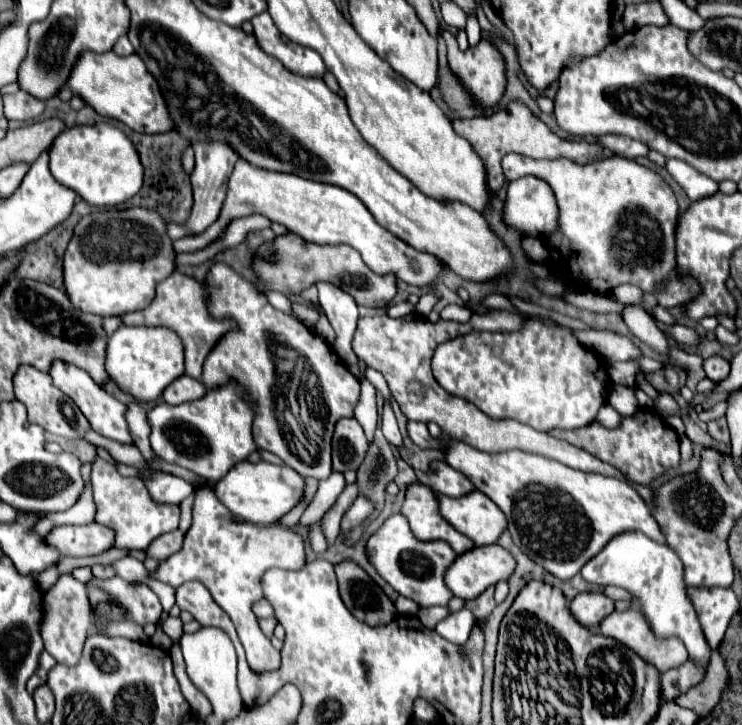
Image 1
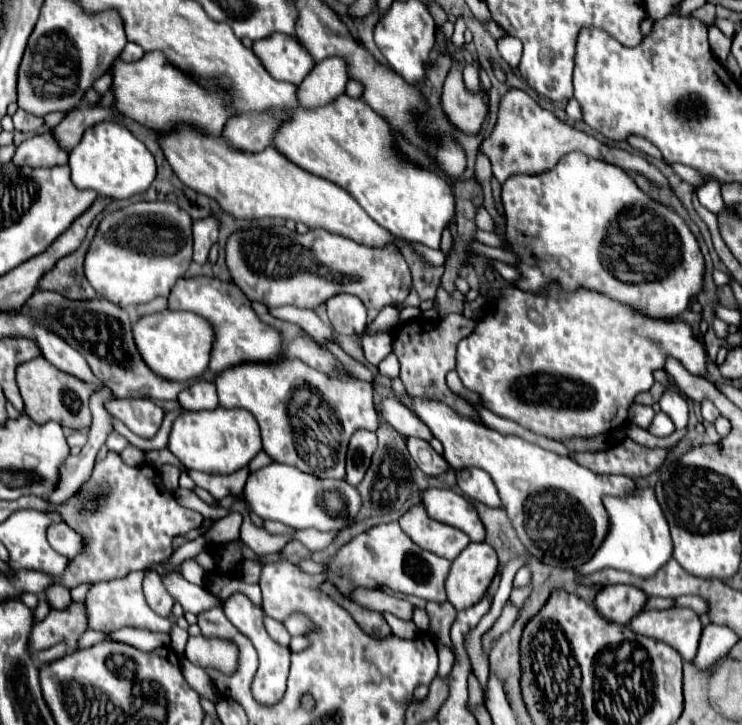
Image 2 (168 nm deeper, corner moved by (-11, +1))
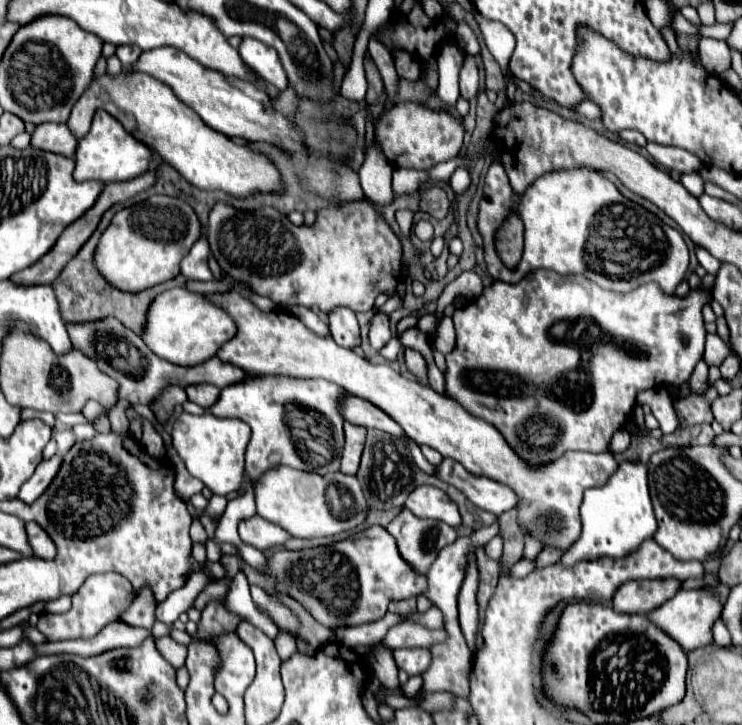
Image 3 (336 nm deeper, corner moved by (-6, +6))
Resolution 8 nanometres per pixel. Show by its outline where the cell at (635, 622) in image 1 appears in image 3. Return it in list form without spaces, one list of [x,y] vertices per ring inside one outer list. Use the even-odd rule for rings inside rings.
[[[688,580],[682,582],[680,589],[685,590],[680,590],[674,598],[670,598],[660,608],[650,612],[648,620],[652,624],[656,624],[658,628],[662,628],[666,634],[670,634],[684,650],[690,652],[694,648],[702,648],[702,646],[708,646],[708,644],[714,642],[712,626],[722,614],[722,602],[712,590],[702,590],[702,588],[691,590],[699,588],[688,588]]]

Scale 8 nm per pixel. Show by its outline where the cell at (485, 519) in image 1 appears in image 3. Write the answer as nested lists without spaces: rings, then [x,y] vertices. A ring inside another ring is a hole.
[[[418,486],[406,500],[406,508],[418,518],[442,520],[450,526],[460,526],[462,518],[456,504],[434,486]]]

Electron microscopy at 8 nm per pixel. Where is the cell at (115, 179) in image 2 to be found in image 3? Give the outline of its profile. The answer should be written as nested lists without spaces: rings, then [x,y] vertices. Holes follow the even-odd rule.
[[[96,110],[90,132],[78,142],[74,178],[78,182],[82,180],[102,180],[102,182],[132,180],[148,170],[150,158],[152,158],[152,150],[146,144],[138,142],[132,134],[128,134],[114,116],[106,114],[106,110]]]

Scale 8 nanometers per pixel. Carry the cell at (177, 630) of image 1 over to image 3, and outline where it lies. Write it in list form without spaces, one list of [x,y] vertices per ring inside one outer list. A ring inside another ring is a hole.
[[[94,574],[90,576],[80,592],[72,600],[72,608],[66,614],[40,614],[38,630],[48,642],[68,640],[68,638],[92,638],[106,624],[114,622],[132,604],[132,586],[126,578],[118,574]]]

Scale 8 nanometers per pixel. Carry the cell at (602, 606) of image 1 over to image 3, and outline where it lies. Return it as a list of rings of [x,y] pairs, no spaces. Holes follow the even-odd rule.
[[[676,578],[630,580],[626,586],[620,586],[618,594],[614,594],[612,606],[616,612],[624,614],[648,614],[670,600],[680,590],[680,584],[682,582]]]

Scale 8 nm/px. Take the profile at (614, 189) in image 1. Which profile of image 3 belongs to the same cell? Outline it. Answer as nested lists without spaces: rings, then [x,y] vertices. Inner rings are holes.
[[[494,160],[488,168],[484,194],[480,200],[478,230],[484,240],[486,268],[488,268],[490,276],[496,280],[514,284],[514,282],[520,282],[528,272],[543,268],[554,270],[558,274],[584,274],[588,280],[596,282],[598,286],[612,290],[612,292],[620,292],[620,294],[630,292],[646,282],[658,282],[666,294],[674,294],[676,286],[682,282],[682,278],[688,270],[688,248],[686,248],[680,232],[666,226],[664,222],[660,222],[658,216],[644,210],[642,206],[626,200],[610,180],[606,180],[598,172],[586,170],[586,168],[544,174],[526,190],[522,200],[518,200],[516,206],[518,206],[518,212],[524,222],[524,256],[516,270],[508,270],[494,250],[494,234],[500,228],[500,224],[504,222],[504,218],[510,214],[510,208],[514,204],[516,204],[514,192],[506,178],[505,169],[500,161]]]

